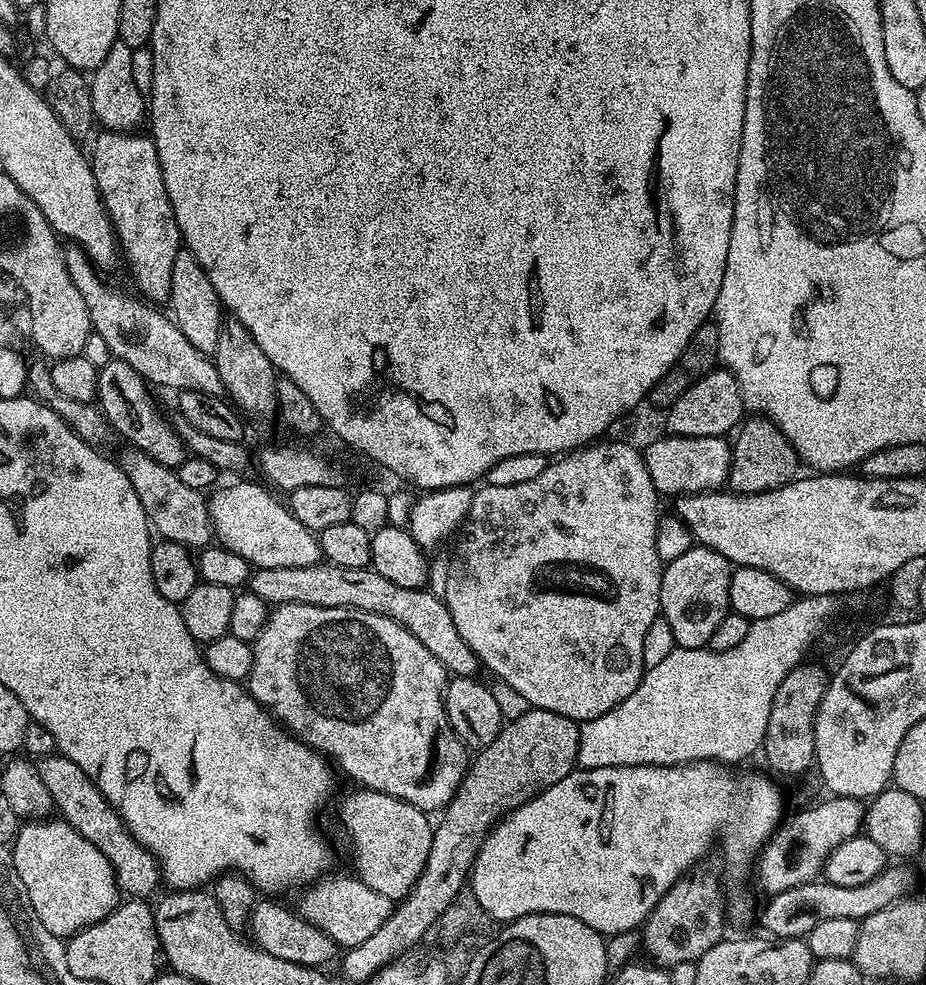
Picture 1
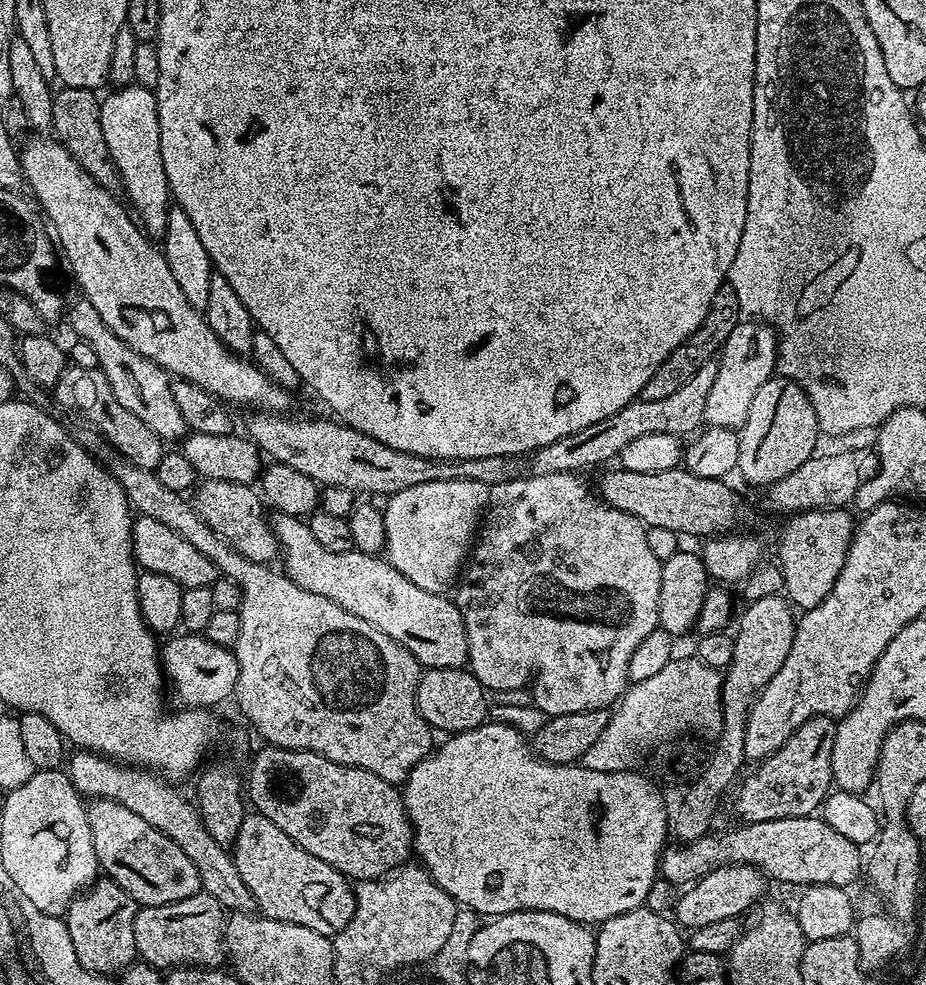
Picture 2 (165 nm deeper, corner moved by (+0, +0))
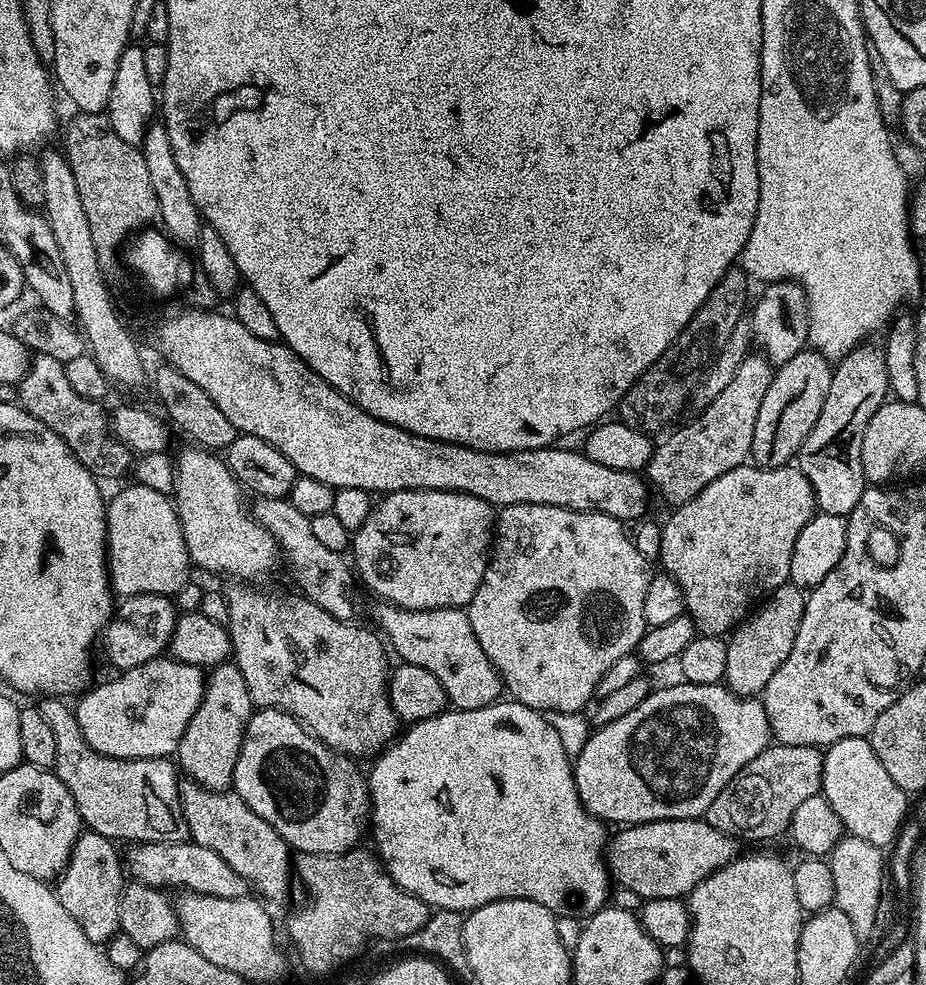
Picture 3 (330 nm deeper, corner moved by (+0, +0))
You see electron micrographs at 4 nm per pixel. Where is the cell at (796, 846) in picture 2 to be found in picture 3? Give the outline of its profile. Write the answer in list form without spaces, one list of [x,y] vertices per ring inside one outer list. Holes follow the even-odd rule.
[[[707,819],[699,820],[655,820],[645,824],[624,826],[609,839],[606,849],[606,859],[609,873],[614,874],[614,880],[628,892],[640,896],[641,901],[654,898],[684,898],[693,892],[710,874],[714,874],[722,866],[729,864],[738,855],[737,837],[730,836],[720,828],[708,824]]]

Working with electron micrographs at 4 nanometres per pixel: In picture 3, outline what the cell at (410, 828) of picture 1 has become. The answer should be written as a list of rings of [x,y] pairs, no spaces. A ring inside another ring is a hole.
[[[261,708],[253,711],[248,729],[234,766],[232,788],[278,834],[288,843],[289,849],[297,853],[340,854],[361,843],[370,828],[370,797],[365,773],[356,769],[357,761],[328,748],[319,738],[307,731],[299,720],[295,720],[281,708]]]

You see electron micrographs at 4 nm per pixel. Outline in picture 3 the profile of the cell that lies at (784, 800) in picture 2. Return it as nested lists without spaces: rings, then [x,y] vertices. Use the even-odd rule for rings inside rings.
[[[773,743],[764,748],[762,754],[746,762],[746,766],[730,778],[718,798],[710,802],[706,813],[708,824],[741,841],[783,837],[798,805],[806,802],[806,798],[821,795],[823,769],[824,752],[820,748]]]

